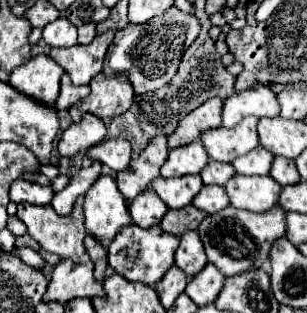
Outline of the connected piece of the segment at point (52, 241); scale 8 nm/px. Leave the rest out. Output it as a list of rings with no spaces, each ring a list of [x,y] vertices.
[[[77,198],[71,214],[59,216],[53,206],[33,206],[33,204],[17,204],[17,218],[27,226],[27,234],[39,242],[39,246],[59,258],[69,258],[73,262],[81,262],[85,258],[83,238],[85,238],[85,224],[83,224],[83,198]]]

